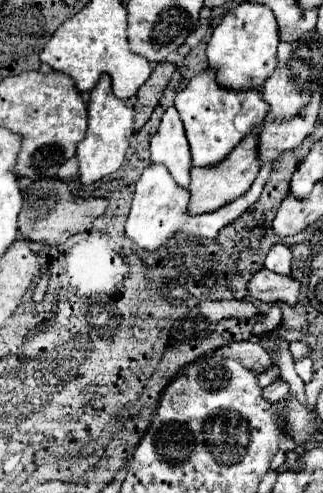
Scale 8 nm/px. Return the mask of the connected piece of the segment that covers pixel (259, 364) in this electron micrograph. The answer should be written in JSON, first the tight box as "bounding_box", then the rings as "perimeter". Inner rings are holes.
{"bounding_box":[213,340,273,368],"perimeter":[[[257,340],[227,342],[221,348],[217,348],[213,354],[239,360],[245,368],[265,368],[265,366],[273,364],[271,356],[265,352],[265,348]]]}

